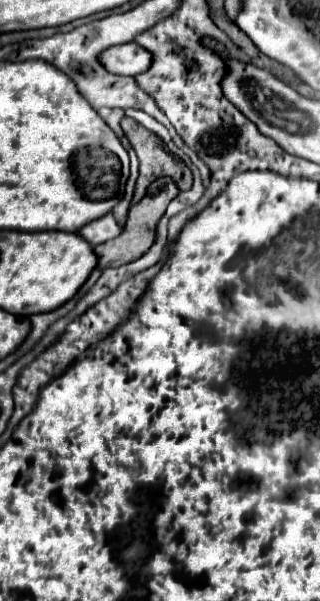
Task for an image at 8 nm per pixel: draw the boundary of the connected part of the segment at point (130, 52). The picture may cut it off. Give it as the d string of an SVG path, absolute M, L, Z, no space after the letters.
M123 43L99 53L99 63L113 75L139 75L151 65L151 53L141 45Z

